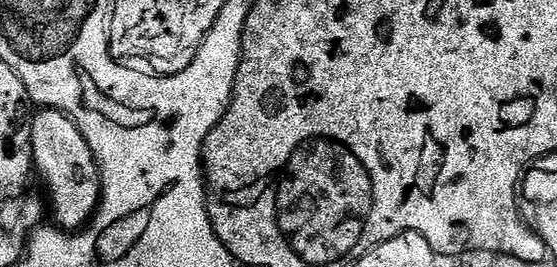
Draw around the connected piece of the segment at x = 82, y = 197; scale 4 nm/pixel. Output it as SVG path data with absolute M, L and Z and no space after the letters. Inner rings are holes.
M49 107L34 113L31 136L33 164L49 189L49 202L53 205L52 221L66 232L84 230L101 205L101 170L91 152L91 144L87 144L83 132L79 132L68 114Z

